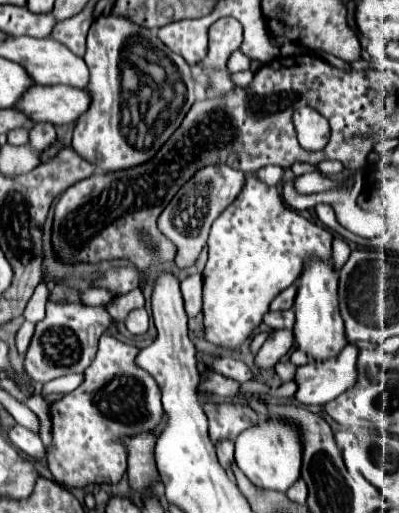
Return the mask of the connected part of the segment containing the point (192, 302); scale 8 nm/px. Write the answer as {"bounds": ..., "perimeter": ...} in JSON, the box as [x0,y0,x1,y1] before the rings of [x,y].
{"bounds":[181,274,201,316],"perimeter":[[[193,274],[181,282],[181,294],[185,300],[185,308],[189,316],[201,312],[201,276]]]}

